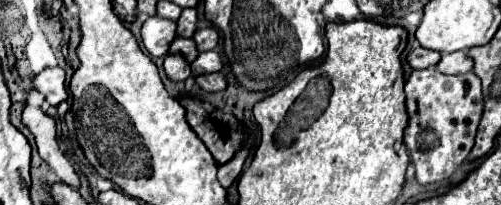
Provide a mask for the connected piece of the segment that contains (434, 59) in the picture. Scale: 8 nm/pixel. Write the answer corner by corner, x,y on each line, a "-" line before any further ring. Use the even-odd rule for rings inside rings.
413,48
407,56
407,64
411,68
429,68
429,66
435,66
439,62
441,54
439,52
433,52
433,50
427,50
427,48

